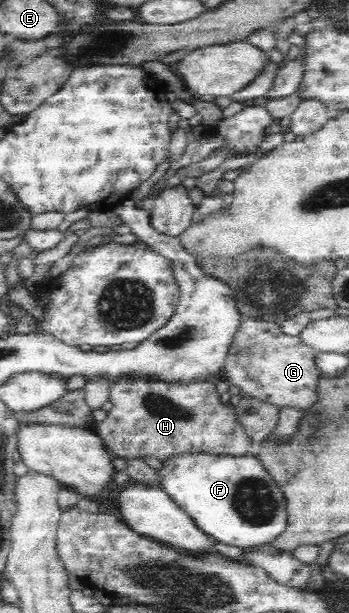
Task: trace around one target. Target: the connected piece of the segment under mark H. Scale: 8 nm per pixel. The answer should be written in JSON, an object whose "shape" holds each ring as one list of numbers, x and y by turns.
{"shape":[[121,378,110,384,108,400,113,407,97,424,97,436,112,459,142,459,147,455,163,460,181,451,237,456,254,453,254,444,239,419,236,405,228,402,209,381,181,385]]}

